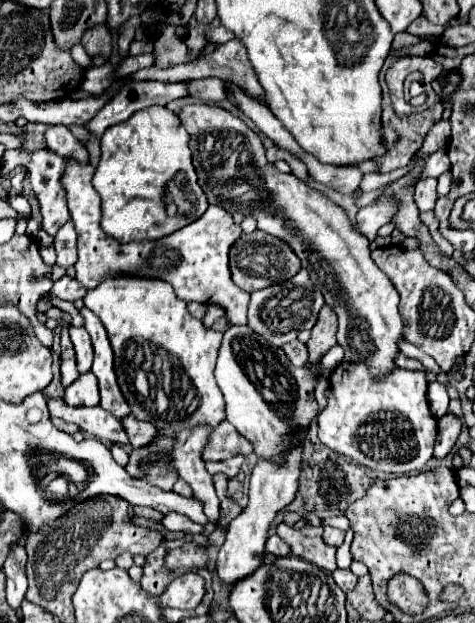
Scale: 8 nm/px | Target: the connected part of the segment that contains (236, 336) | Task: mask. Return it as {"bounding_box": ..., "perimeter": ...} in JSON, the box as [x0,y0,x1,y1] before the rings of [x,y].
{"bounding_box":[214,326,318,462],"perimeter":[[[232,326],[224,332],[214,376],[226,400],[226,420],[254,442],[254,452],[262,458],[280,462],[288,432],[296,428],[308,430],[316,416],[318,404],[308,398],[308,370],[296,368],[284,350],[270,348],[248,326]]]}

